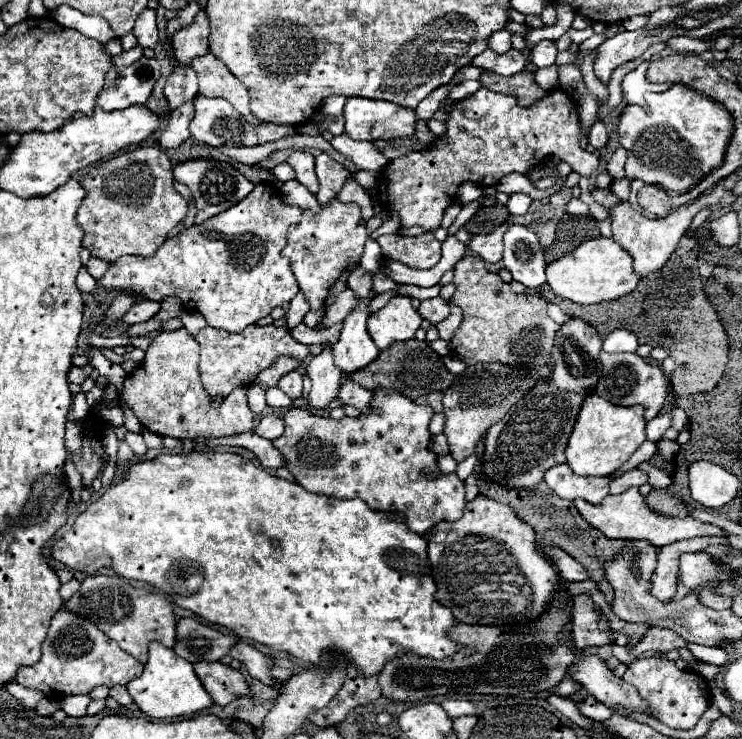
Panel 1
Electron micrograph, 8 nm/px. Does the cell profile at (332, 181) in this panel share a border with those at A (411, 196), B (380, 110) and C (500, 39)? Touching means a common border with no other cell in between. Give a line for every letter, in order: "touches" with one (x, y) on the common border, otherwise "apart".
A: apart
B: apart
C: apart

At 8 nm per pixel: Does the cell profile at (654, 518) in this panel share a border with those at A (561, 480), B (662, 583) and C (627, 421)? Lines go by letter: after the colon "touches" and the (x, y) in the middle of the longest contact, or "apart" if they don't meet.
A: touches (589, 501)
B: touches (692, 537)
C: apart

